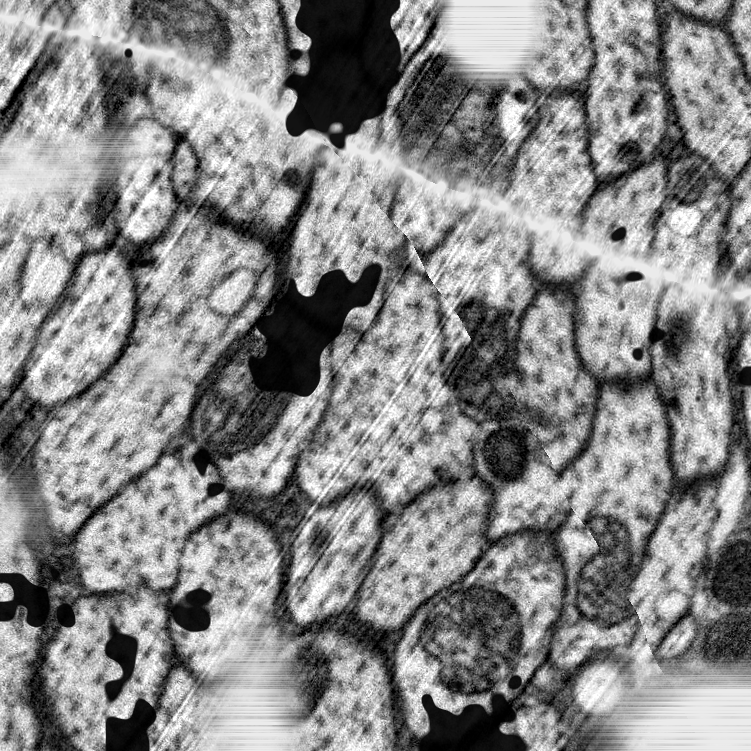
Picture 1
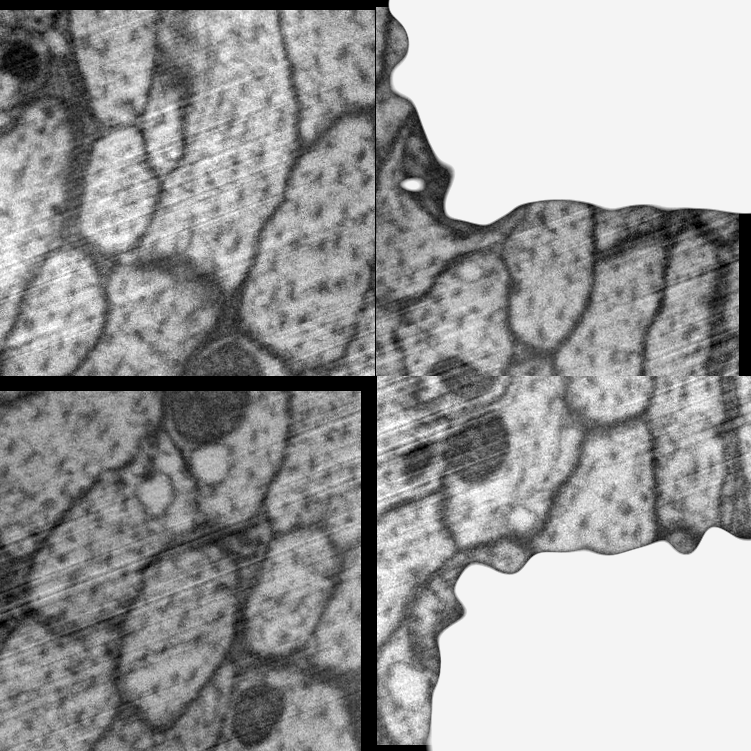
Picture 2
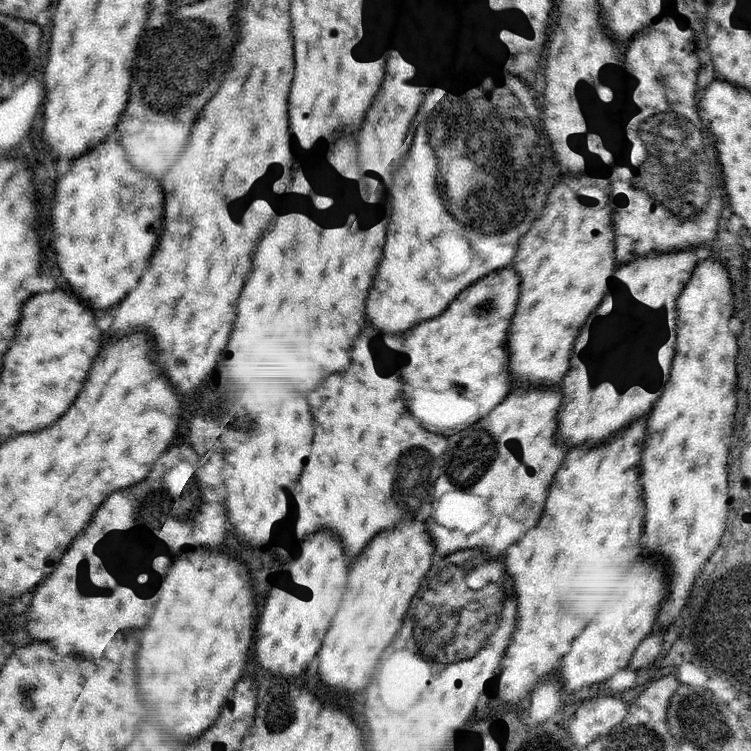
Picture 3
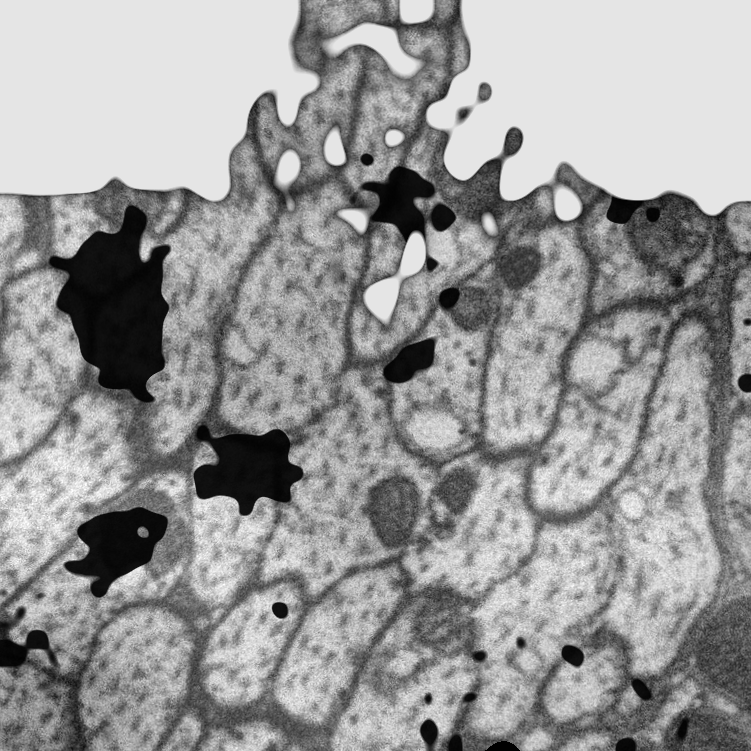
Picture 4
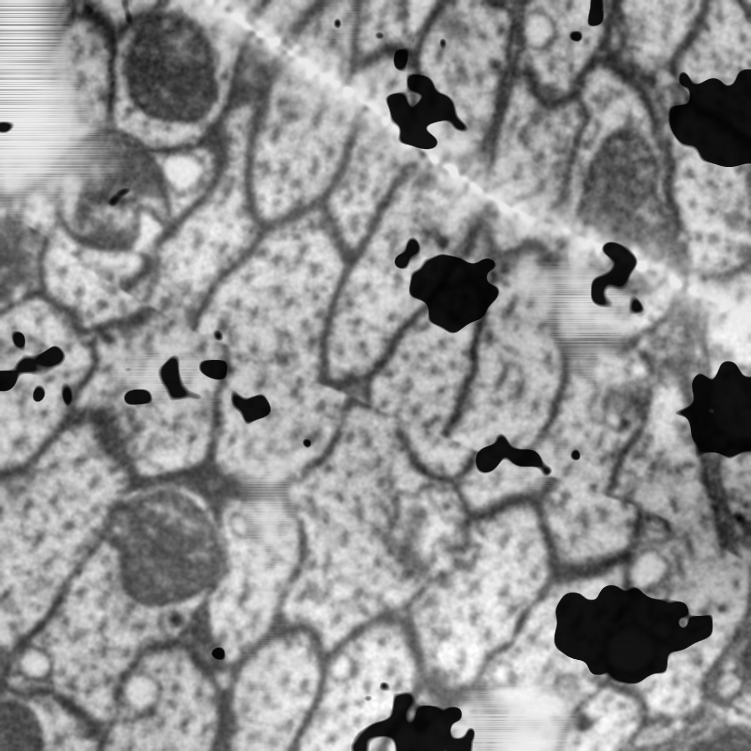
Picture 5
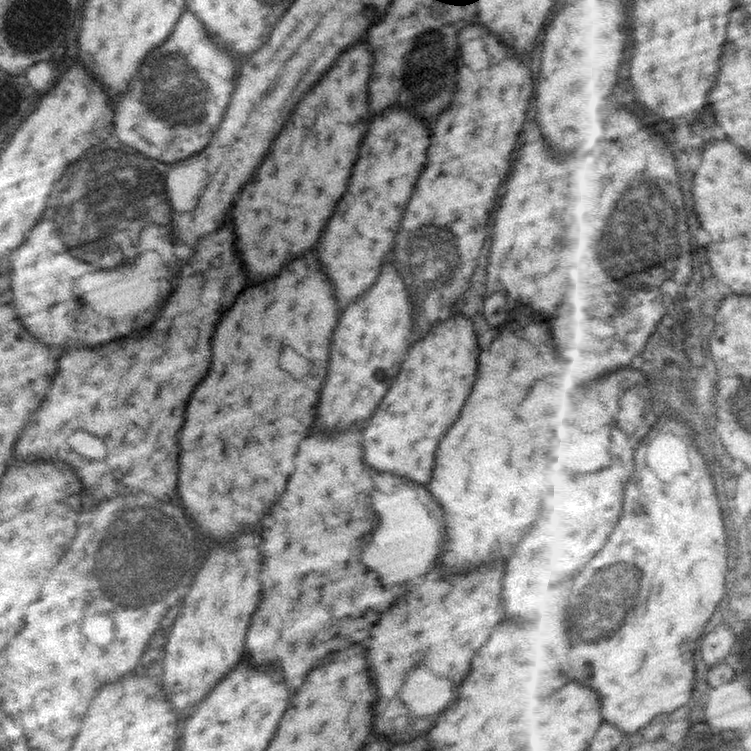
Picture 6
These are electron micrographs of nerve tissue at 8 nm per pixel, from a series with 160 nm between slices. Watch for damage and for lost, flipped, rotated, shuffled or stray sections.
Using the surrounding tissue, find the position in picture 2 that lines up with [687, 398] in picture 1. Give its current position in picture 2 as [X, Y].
[685, 402]

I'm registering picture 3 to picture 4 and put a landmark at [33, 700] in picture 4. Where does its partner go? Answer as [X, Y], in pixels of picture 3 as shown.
[63, 718]

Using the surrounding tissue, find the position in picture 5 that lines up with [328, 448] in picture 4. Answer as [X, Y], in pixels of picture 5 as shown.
[343, 456]

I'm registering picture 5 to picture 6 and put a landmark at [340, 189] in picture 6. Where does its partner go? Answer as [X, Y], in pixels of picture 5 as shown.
[333, 177]

